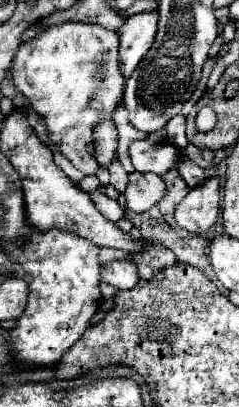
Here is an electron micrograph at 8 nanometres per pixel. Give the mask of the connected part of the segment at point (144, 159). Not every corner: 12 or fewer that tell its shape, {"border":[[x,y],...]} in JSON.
{"border":[[168,142],[130,144],[136,172],[164,176],[178,168],[186,150]]}

